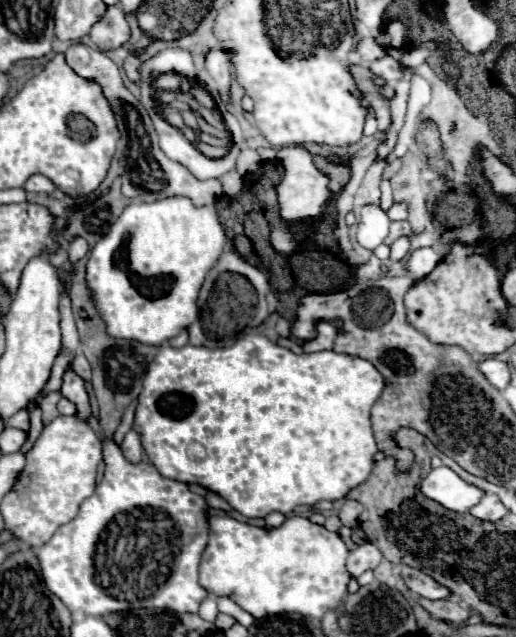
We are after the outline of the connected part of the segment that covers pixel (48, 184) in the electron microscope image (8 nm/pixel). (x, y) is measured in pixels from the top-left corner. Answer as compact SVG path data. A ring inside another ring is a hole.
M36 174L36 176L32 176L32 178L26 182L24 190L28 190L28 192L46 192L46 194L50 194L50 192L56 190L56 184L54 184L50 178Z

